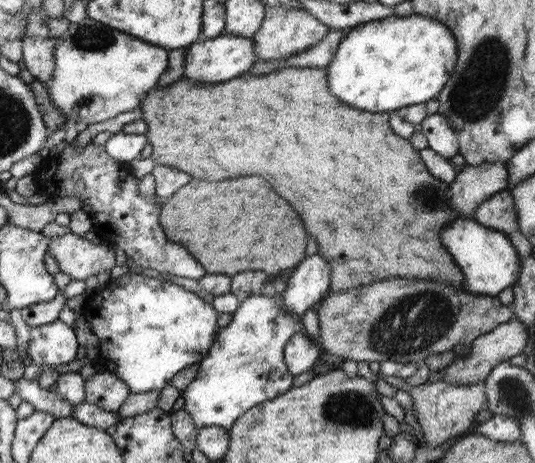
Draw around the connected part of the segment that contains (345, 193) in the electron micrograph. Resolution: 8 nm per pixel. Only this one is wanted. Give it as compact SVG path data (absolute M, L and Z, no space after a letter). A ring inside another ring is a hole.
M280 68L268 75L252 75L250 72L243 73L240 77L226 81L226 83L192 83L186 78L180 78L168 87L151 89L140 100L142 119L147 123L146 137L147 143L152 145L154 151L150 158L156 165L172 165L174 169L186 169L186 173L194 173L196 179L210 179L210 181L220 181L226 177L240 177L240 175L260 175L264 177L274 191L284 197L300 215L304 221L308 233L318 241L322 247L318 253L322 253L332 265L330 273L330 293L346 292L368 285L386 277L396 279L420 279L422 281L434 281L444 283L462 290L464 276L456 264L453 257L442 245L440 232L442 226L460 217L455 209L448 209L449 184L442 183L440 179L434 177L425 166L420 157L419 150L410 145L410 141L398 137L390 127L388 127L388 113L366 113L360 109L352 109L350 105L342 103L338 97L334 97L326 85L326 73L322 68Z

